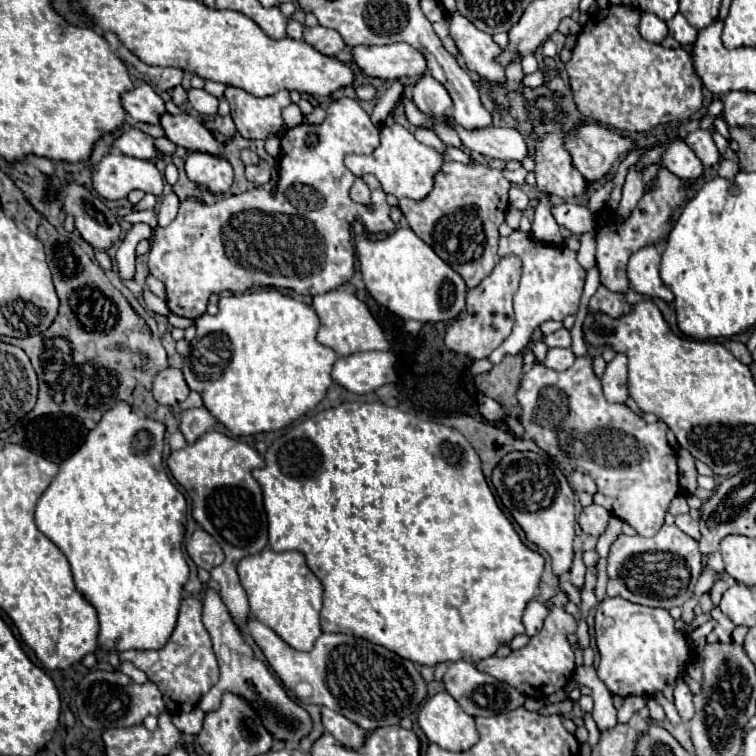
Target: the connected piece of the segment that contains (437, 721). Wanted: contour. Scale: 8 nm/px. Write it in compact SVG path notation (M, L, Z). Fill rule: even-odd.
M447 691L435 693L421 705L417 723L431 743L447 751L467 751L479 739L475 719Z

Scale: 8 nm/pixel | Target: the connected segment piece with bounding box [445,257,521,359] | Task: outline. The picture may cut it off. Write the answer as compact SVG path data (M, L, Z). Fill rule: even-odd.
M503 257L493 273L485 277L477 287L467 289L467 305L465 317L455 319L445 331L445 345L447 349L467 355L471 359L487 359L495 347L499 347L511 333L515 325L513 315L513 295L517 293L521 277L521 261L517 257Z

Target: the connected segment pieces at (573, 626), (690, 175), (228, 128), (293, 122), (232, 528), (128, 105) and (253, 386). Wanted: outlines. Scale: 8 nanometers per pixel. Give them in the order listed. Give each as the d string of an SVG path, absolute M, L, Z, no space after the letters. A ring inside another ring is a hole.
M563 593L555 595L549 601L551 613L547 615L547 619L543 623L543 629L531 637L527 647L513 651L509 657L498 658L494 655L485 661L479 661L477 669L513 685L527 697L541 699L541 697L547 697L547 695L563 689L571 681L573 669L575 669L575 651L573 651L567 635L577 631L577 619L573 615L565 613L565 609L563 609L565 603L567 603L567 597Z
M681 139L665 145L665 157L661 163L683 181L697 181L703 175L703 163Z
M215 115L215 117L213 117L213 121L209 121L209 123L207 123L207 127L209 127L211 131L221 133L227 141L231 141L231 139L235 137L235 133L237 133L237 129L235 129L235 123L233 123L231 115L225 115L225 117Z
M291 103L289 107L285 107L285 113L283 113L283 119L289 127L297 127L299 123L303 123L303 115L299 111L299 107L295 103Z
M209 431L193 445L187 445L181 451L173 451L167 459L167 467L189 493L193 503L193 519L225 551L225 561L211 569L211 577L221 585L219 595L229 607L231 615L239 623L245 623L249 619L249 603L237 575L237 563L243 557L265 549L269 539L263 491L251 475L255 467L265 467L263 457L257 453L257 449L249 447L247 443L231 439L217 431Z
M137 83L133 91L123 93L121 97L125 111L139 123L159 125L161 115L165 113L165 101L155 93L155 89L147 83Z
M275 289L221 297L217 315L205 313L197 319L197 335L191 341L185 381L189 389L201 393L207 411L235 437L285 429L301 415L313 411L333 383L331 371L337 357L333 349L315 339L317 329L319 317L309 305Z

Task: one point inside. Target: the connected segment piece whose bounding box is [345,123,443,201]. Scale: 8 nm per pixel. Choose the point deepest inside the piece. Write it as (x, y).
(405, 168)

